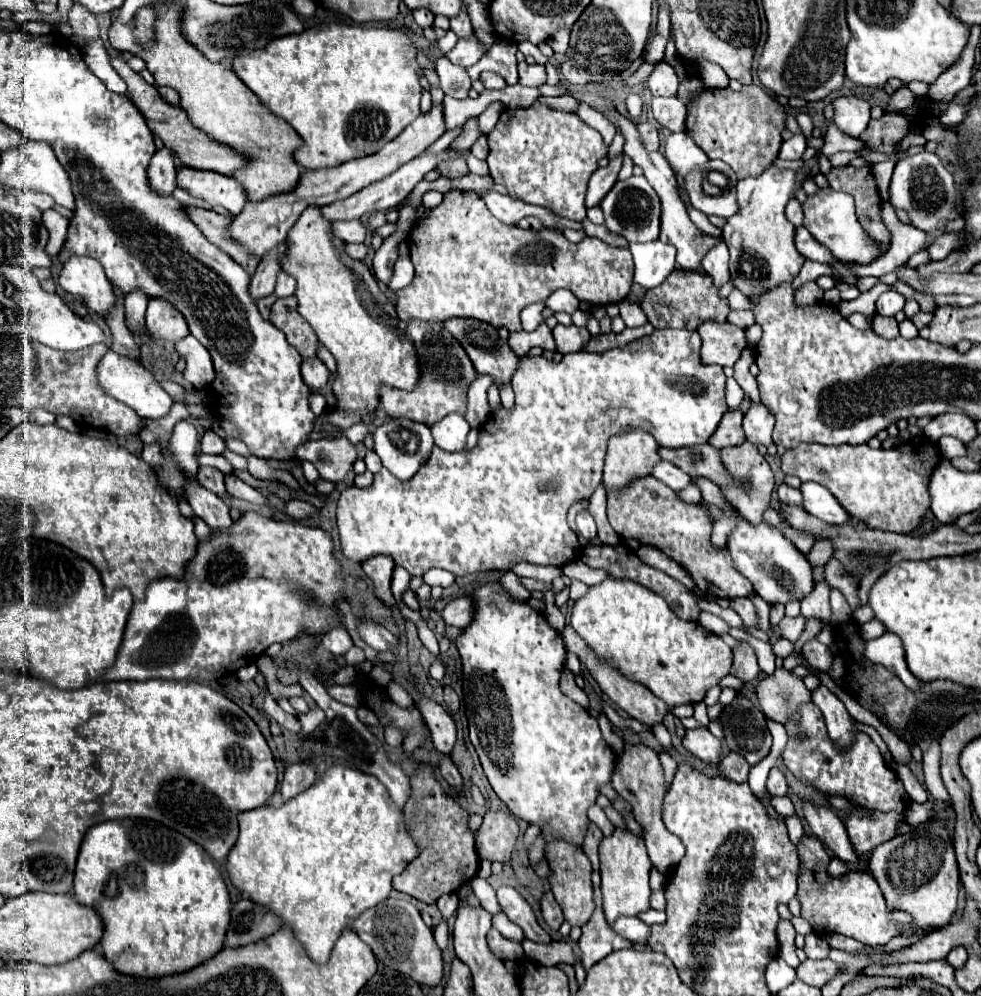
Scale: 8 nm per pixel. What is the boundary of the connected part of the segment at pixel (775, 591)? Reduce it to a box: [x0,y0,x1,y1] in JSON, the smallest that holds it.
[728,517,814,605]

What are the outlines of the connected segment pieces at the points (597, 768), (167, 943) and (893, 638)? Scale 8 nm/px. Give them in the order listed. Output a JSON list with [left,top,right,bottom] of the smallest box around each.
[[456,581,616,845],[74,819,232,979],[864,631,920,689]]

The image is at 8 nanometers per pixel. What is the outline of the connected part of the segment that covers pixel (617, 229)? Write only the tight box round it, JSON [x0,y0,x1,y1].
[600,177,660,243]

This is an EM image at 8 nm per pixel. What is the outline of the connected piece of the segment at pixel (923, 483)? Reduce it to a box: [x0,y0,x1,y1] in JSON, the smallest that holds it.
[782,435,942,533]

